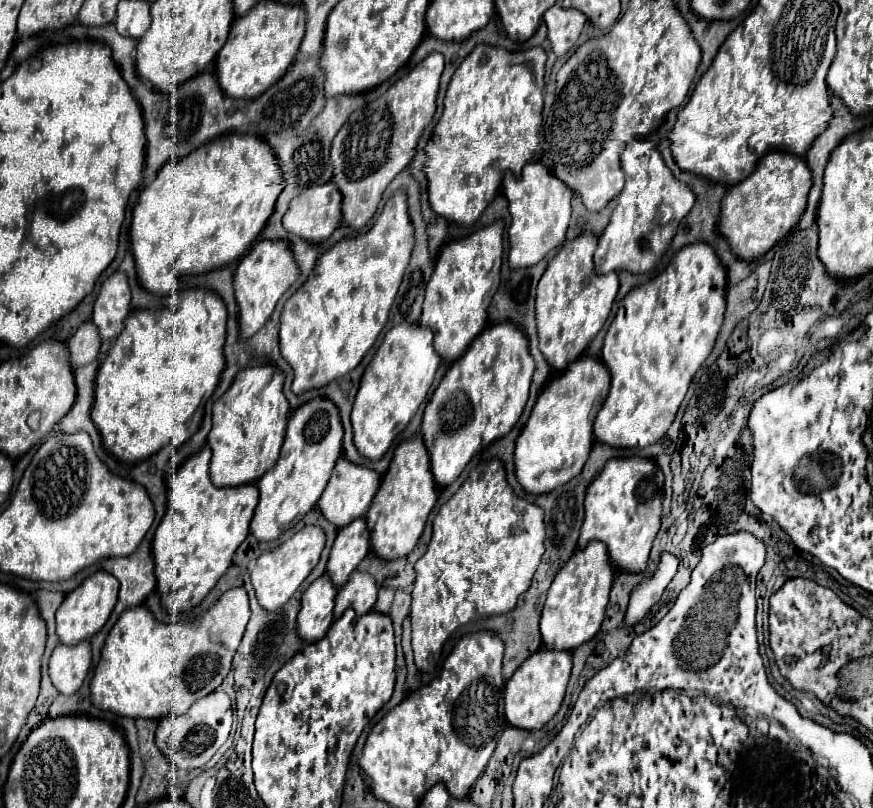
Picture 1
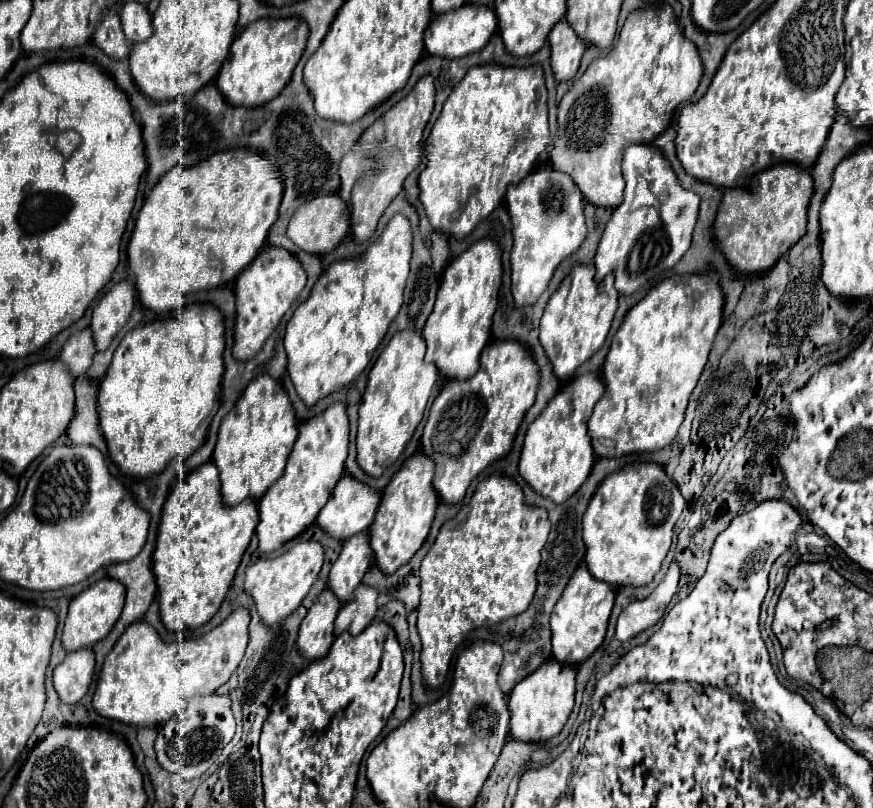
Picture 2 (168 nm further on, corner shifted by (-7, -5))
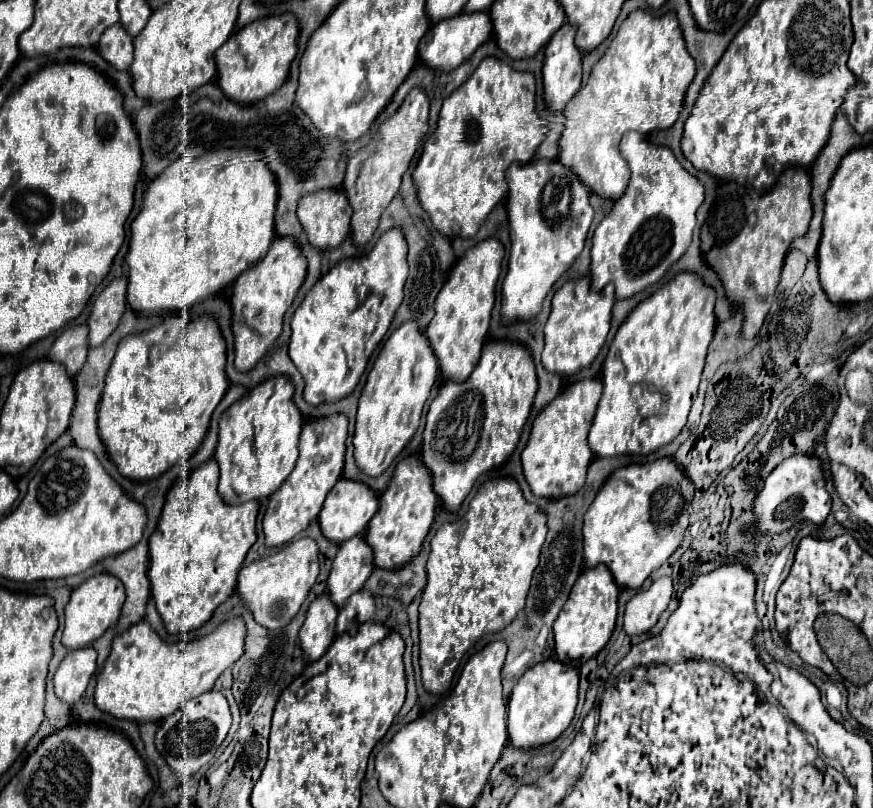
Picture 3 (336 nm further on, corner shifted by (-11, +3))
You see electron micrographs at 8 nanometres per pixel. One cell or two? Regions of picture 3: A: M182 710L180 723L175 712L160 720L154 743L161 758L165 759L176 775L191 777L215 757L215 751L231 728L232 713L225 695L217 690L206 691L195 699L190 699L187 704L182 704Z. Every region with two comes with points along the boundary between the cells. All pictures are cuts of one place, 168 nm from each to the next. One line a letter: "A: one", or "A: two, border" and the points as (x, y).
A: one

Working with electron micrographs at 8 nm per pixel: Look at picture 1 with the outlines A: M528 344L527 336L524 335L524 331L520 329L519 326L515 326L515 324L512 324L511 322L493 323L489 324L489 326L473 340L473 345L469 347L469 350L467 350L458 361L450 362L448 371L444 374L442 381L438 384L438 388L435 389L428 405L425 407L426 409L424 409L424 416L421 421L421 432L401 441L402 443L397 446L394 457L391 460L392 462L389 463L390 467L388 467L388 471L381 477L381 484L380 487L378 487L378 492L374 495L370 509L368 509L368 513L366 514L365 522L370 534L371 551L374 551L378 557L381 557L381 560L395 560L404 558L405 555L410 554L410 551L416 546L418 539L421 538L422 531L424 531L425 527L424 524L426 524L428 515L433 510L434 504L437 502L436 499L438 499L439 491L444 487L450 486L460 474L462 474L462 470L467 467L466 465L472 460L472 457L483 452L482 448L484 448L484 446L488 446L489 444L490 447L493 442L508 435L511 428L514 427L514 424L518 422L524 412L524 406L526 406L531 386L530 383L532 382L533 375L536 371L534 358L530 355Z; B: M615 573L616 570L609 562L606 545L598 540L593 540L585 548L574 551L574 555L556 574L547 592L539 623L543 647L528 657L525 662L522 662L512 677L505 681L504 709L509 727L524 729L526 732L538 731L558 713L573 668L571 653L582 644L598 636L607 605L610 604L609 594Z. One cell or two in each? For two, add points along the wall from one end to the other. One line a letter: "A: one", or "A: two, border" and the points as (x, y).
A: two, border (419, 433), (429, 456), (430, 473), (434, 484), (439, 490)
B: two, border (543, 647), (565, 650), (570, 653)

